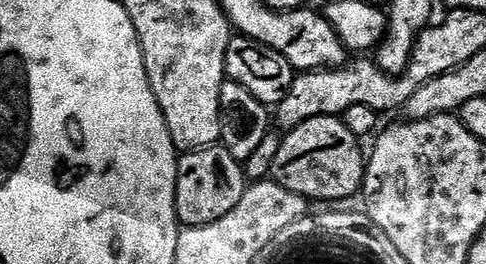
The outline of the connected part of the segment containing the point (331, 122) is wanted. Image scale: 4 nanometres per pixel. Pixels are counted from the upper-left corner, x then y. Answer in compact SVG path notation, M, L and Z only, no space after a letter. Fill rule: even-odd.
M339 117L308 118L308 122L289 129L281 139L270 176L274 183L284 186L284 190L300 194L307 202L346 200L361 193L367 157L364 148L362 152L358 145L361 144L359 137L354 136Z

